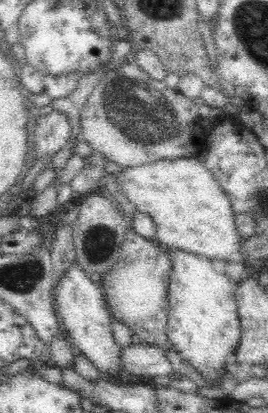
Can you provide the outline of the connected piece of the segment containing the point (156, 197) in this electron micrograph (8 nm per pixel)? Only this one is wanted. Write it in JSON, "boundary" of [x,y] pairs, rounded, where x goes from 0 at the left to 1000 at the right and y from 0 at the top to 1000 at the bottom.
{"boundary":[[[627,383],[582,395],[481,404],[425,421],[459,475],[507,511],[552,518],[582,542],[578,586],[619,603],[672,603],[776,627],[899,632],[933,644],[933,630],[892,625],[907,574],[877,547],[877,516],[828,450],[761,404],[716,383]]]}

